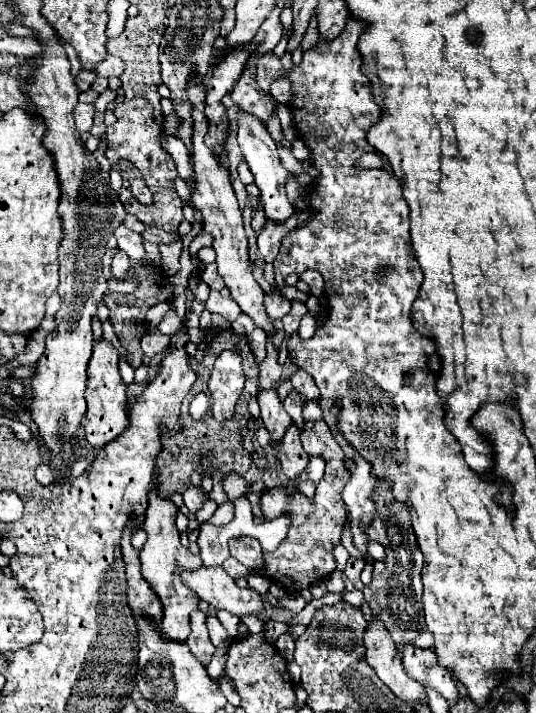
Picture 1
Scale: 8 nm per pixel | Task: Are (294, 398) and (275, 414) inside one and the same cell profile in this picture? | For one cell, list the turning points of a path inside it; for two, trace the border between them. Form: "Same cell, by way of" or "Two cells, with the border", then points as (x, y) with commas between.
Two cells, with the border (283, 402), (284, 408), (286, 409), (286, 412), (289, 414), (289, 417), (292, 419), (293, 423)

